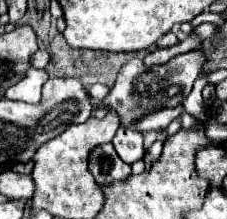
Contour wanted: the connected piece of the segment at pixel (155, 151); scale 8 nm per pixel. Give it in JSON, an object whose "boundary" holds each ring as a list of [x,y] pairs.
{"boundary":[[[159,132],[156,141],[149,148],[148,153],[143,158],[143,161],[145,163],[145,170],[150,169],[151,163],[160,157],[163,144],[164,144],[163,134]]]}

